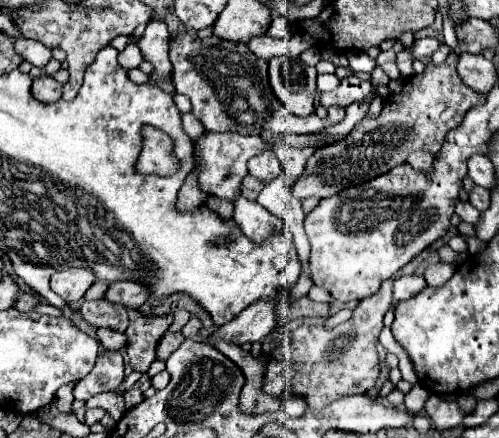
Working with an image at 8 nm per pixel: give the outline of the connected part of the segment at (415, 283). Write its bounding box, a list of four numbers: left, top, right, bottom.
[394,276,426,302]

